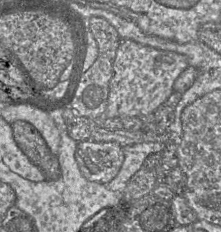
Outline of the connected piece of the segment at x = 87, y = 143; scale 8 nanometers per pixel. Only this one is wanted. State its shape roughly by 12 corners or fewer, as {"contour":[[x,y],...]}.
{"contour":[[115,141],[77,143],[86,179],[106,185],[125,155]]}

